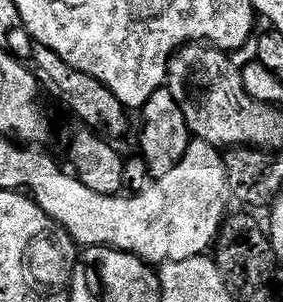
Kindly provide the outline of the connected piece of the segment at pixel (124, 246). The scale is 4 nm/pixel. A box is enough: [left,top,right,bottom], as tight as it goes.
[50,140,232,264]

